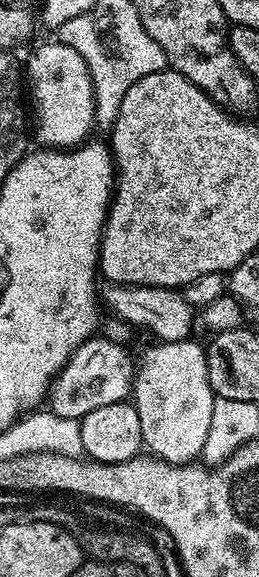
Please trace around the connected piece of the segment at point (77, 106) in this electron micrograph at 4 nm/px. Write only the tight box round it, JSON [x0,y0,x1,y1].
[27,41,95,149]

